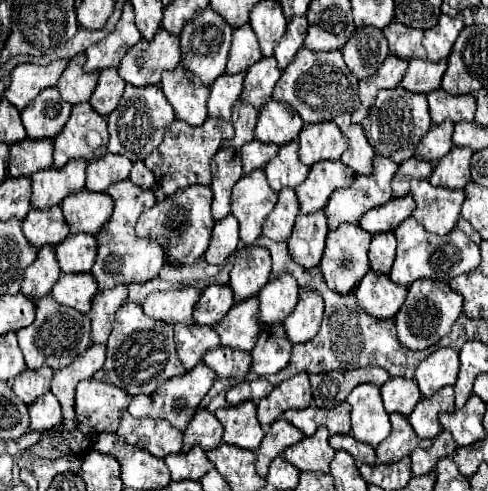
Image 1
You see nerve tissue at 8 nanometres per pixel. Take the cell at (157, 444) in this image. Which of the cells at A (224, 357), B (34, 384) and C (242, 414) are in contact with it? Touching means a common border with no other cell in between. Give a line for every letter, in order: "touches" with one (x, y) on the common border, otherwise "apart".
A: apart
B: apart
C: apart

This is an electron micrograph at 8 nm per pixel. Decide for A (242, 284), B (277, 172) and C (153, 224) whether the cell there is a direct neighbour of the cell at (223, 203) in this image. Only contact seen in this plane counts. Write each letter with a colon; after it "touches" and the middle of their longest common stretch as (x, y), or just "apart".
A: apart
B: apart
C: touches (210, 204)

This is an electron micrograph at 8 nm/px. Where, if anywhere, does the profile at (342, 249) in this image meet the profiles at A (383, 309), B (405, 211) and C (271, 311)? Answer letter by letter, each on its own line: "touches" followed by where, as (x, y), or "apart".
A: touches (359, 280)
B: touches (364, 229)
C: apart

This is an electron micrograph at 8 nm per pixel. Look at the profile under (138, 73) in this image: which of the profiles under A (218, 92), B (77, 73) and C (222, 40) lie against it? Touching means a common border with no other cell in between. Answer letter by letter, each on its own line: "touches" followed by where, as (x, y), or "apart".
A: apart
B: apart
C: touches (180, 50)

